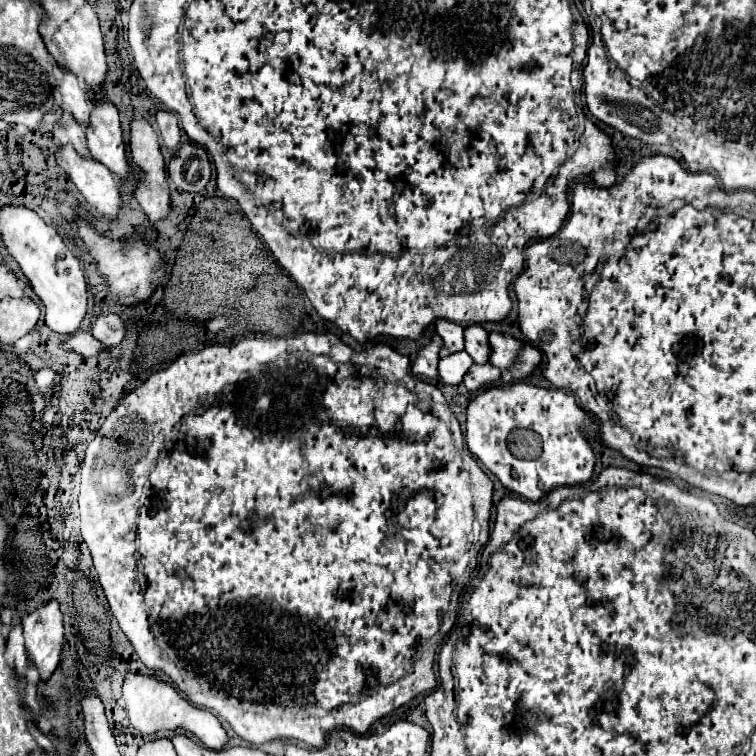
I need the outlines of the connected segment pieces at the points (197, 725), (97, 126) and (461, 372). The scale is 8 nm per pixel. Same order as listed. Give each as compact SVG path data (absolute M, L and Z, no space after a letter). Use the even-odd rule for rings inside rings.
M126 673L124 679L124 699L126 699L126 711L130 717L130 723L140 731L140 733L156 733L160 729L172 729L172 731L190 731L194 733L206 747L220 751L228 745L230 737L226 733L226 729L222 727L222 723L216 719L214 713L210 713L208 709L200 709L194 707L192 703L188 703L184 697L178 695L178 691L152 675L140 675L140 673Z
M106 97L94 105L86 139L92 159L106 165L120 179L128 179L132 175L132 165L126 157L126 145L122 139L118 109Z
M466 351L442 357L438 363L438 373L440 379L448 385L460 385L464 375L468 373L468 369L474 365L474 361L470 359L470 355Z

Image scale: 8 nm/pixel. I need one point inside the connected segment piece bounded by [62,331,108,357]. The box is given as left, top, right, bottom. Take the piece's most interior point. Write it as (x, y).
(83, 343)

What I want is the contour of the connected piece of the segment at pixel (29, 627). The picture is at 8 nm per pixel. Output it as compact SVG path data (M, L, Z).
M50 599L22 619L26 651L32 657L40 679L48 679L56 669L64 643L62 611L56 599Z

